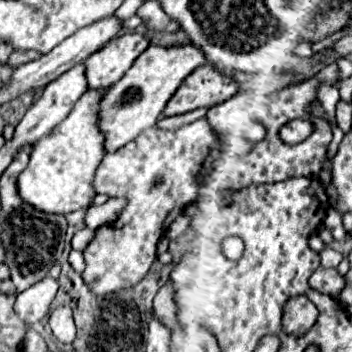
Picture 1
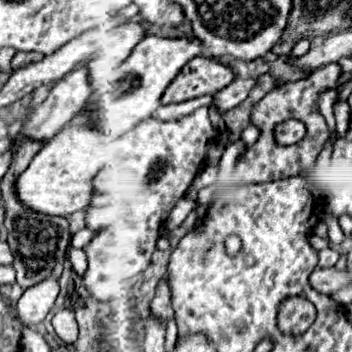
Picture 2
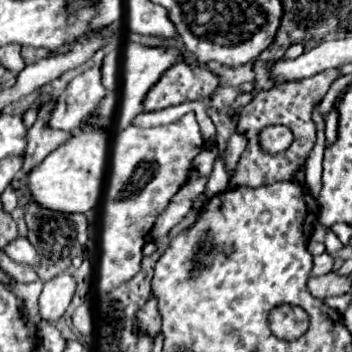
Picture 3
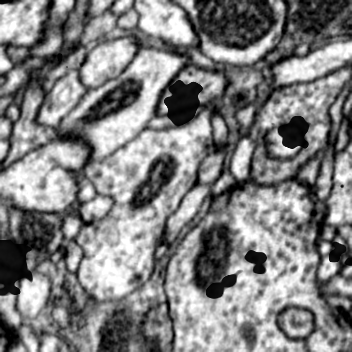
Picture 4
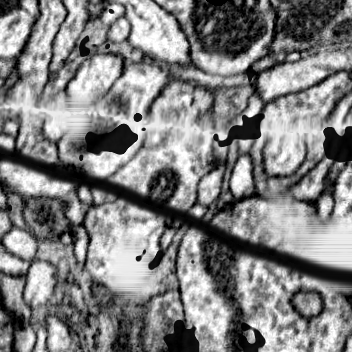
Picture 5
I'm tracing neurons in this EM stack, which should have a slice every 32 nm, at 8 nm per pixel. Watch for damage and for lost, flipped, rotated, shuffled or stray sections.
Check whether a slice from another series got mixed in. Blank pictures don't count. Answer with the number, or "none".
none

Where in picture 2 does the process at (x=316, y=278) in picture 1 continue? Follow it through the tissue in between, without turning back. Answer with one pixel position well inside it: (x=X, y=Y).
(x=331, y=280)

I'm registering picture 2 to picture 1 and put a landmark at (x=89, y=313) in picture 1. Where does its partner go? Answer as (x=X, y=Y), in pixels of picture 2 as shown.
(x=93, y=314)

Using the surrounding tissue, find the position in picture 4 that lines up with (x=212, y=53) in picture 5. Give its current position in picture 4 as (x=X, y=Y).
(x=221, y=42)

